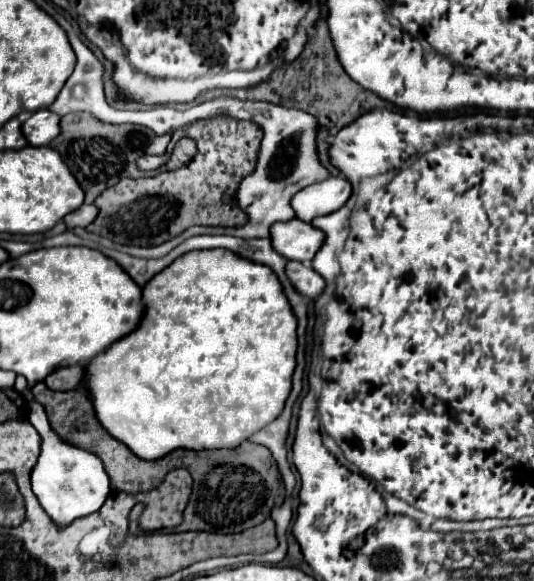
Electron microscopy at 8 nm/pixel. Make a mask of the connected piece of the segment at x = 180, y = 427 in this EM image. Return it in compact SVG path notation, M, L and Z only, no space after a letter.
M199 249L193 253L185 253L183 257L175 259L169 267L165 267L165 271L161 271L143 287L143 295L145 295L145 315L141 319L141 327L137 327L133 335L121 339L121 343L115 343L113 349L97 355L97 359L89 363L89 369L93 369L93 379L89 381L89 389L93 395L97 419L117 441L125 443L137 457L143 457L147 461L161 459L161 455L167 455L169 451L179 447L181 449L233 449L281 415L291 391L291 377L297 365L297 359L295 359L297 317L293 315L293 307L289 305L289 299L281 287L281 281L277 279L277 275L273 275L271 267L265 267L263 263L251 263L251 259L235 255L233 251L227 251L227 249Z

